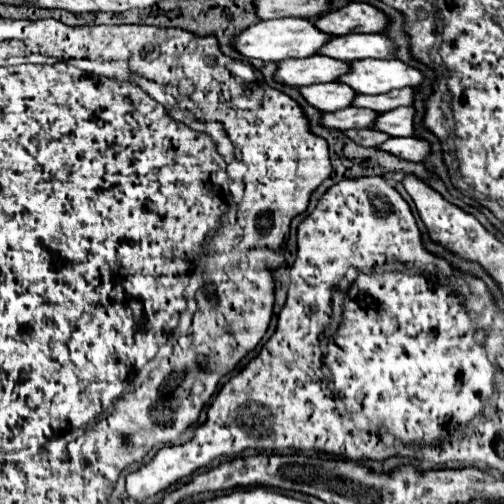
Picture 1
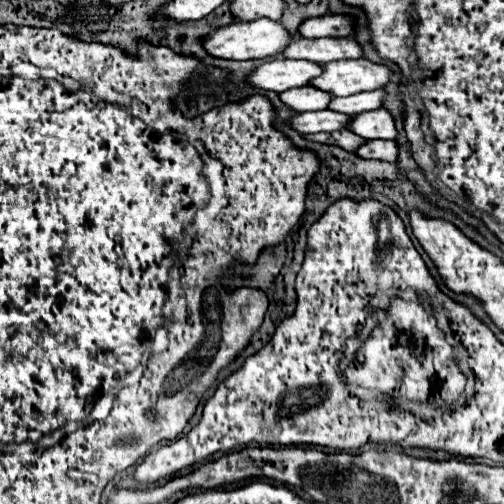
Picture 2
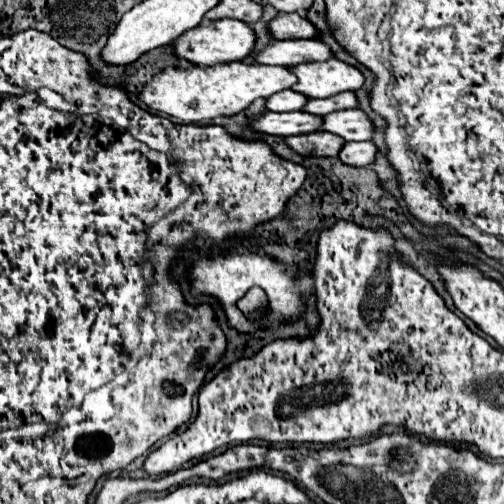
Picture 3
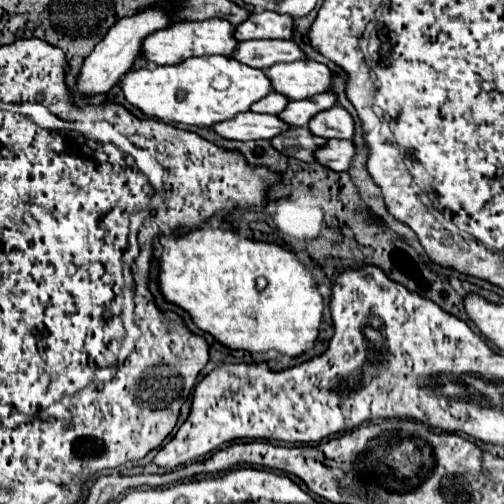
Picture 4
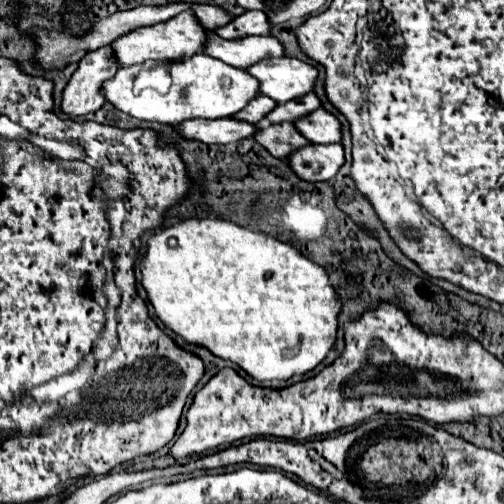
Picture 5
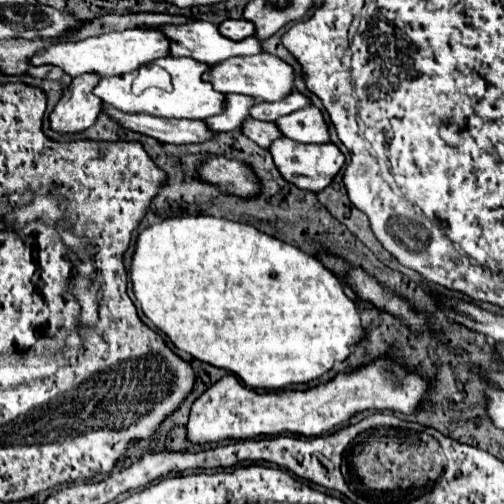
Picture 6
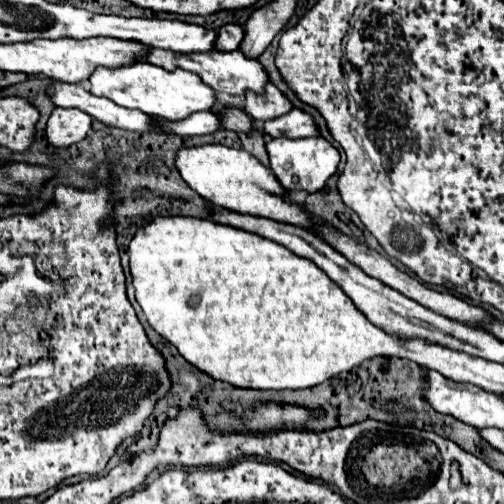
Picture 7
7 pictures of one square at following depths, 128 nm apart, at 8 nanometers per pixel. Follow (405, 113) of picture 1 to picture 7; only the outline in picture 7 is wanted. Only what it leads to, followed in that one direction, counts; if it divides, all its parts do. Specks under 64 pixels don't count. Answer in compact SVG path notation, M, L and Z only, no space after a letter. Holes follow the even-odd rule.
M290 110L284 116L272 118L268 122L264 122L262 126L264 134L268 134L270 138L310 138L310 136L318 136L318 128L314 124L314 120L302 112L302 110Z

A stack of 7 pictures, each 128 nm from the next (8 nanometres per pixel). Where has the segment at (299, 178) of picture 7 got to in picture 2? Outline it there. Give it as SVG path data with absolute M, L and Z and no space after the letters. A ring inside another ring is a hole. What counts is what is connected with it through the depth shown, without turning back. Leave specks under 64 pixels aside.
M368 140L356 150L356 156L364 160L384 160L384 162L394 162L396 154L398 146L394 140Z

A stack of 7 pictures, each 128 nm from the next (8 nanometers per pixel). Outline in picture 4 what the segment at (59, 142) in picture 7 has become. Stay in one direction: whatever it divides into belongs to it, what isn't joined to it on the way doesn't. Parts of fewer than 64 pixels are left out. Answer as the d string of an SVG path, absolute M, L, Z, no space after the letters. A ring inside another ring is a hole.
M148 8L144 12L134 12L134 14L118 20L84 60L82 70L78 74L78 82L76 82L78 92L86 98L108 94L110 88L120 80L120 76L124 76L124 72L128 72L132 68L134 60L140 56L140 44L142 44L144 36L148 36L156 30L162 30L174 22L170 18L170 12L164 12L164 10L166 8Z

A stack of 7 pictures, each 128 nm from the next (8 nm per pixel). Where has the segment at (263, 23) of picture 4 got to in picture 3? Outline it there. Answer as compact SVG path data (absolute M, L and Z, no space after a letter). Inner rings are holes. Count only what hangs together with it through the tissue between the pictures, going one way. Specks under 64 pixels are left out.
M276 14L268 24L268 34L274 40L292 40L292 38L314 38L314 26L300 14Z

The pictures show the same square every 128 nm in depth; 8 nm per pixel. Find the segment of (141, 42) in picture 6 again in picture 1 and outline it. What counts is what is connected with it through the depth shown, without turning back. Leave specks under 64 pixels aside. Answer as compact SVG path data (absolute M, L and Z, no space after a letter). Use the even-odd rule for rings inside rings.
M280 18L280 20L262 20L240 32L240 36L232 38L232 48L238 50L246 58L258 60L272 60L280 62L284 58L306 58L318 52L332 36L320 32L310 20L306 18Z

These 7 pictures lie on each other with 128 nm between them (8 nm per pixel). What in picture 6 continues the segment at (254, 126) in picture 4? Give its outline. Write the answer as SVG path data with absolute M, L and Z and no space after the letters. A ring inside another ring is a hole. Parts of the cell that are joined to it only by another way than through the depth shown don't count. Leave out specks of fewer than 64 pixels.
M102 104L102 114L110 116L126 130L152 136L166 144L200 144L214 136L202 120L164 120L148 114L126 114L120 112L118 108L114 110L104 104Z

